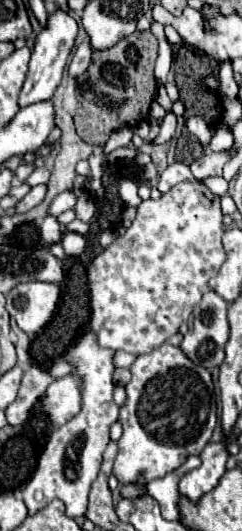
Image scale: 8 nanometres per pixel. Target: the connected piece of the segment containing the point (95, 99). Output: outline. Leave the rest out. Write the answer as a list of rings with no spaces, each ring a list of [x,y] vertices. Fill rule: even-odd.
[[[151,30],[135,32],[131,38],[123,38],[111,50],[93,52],[93,60],[85,74],[77,78],[79,104],[73,116],[77,134],[91,146],[103,146],[111,132],[121,126],[135,126],[149,114],[149,106],[157,94],[157,82],[153,76],[159,42]]]

